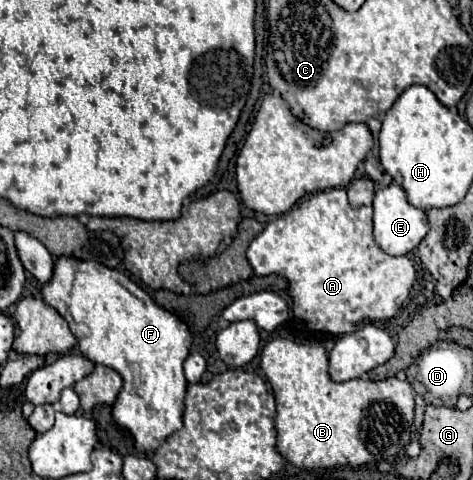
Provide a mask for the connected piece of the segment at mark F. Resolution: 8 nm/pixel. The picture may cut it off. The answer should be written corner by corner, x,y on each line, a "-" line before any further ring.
58,258
52,282
42,286
40,292
44,302
54,306
68,322
82,356
122,376
124,384
112,406
112,418
132,434
136,448
152,458
156,448
172,432
182,428
188,388
182,364
192,346
186,324
172,312
160,308
124,272
96,262

